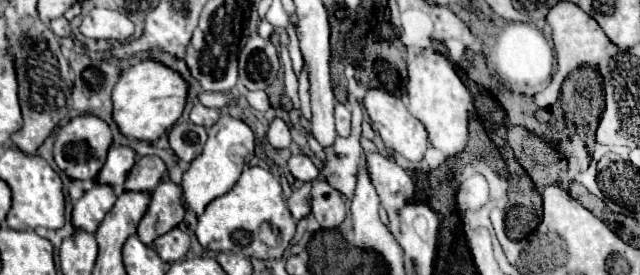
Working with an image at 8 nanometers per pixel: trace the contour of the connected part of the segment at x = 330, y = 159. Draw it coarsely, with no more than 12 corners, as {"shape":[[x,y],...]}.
{"shape":[[350,98],[352,130],[326,148],[326,178],[348,200],[362,160],[362,108]]}

